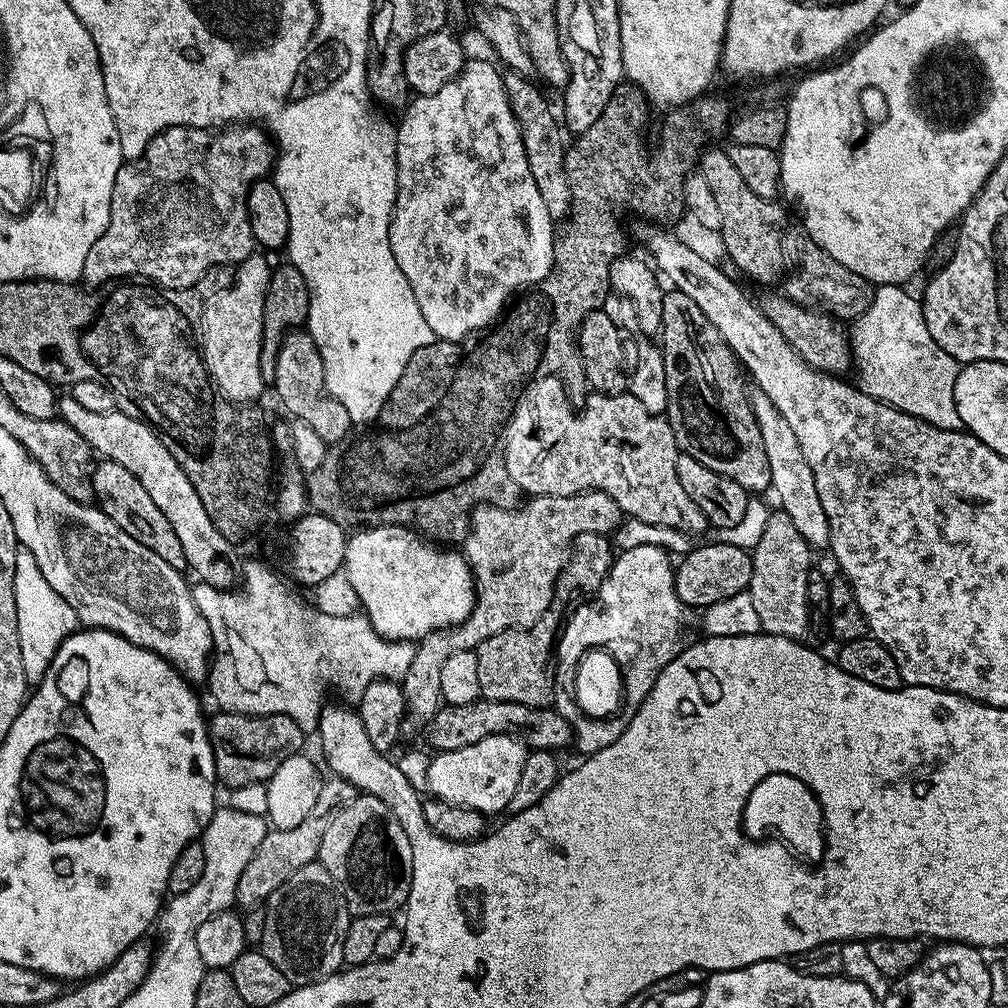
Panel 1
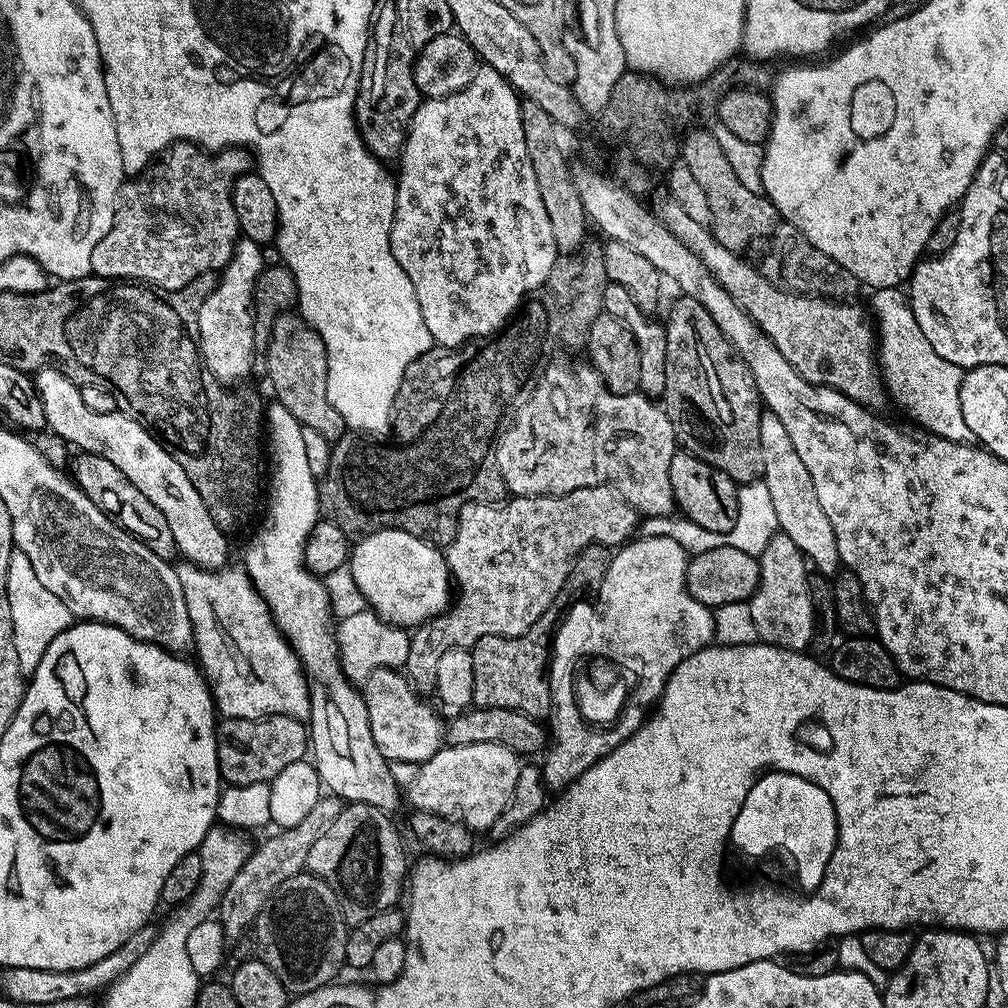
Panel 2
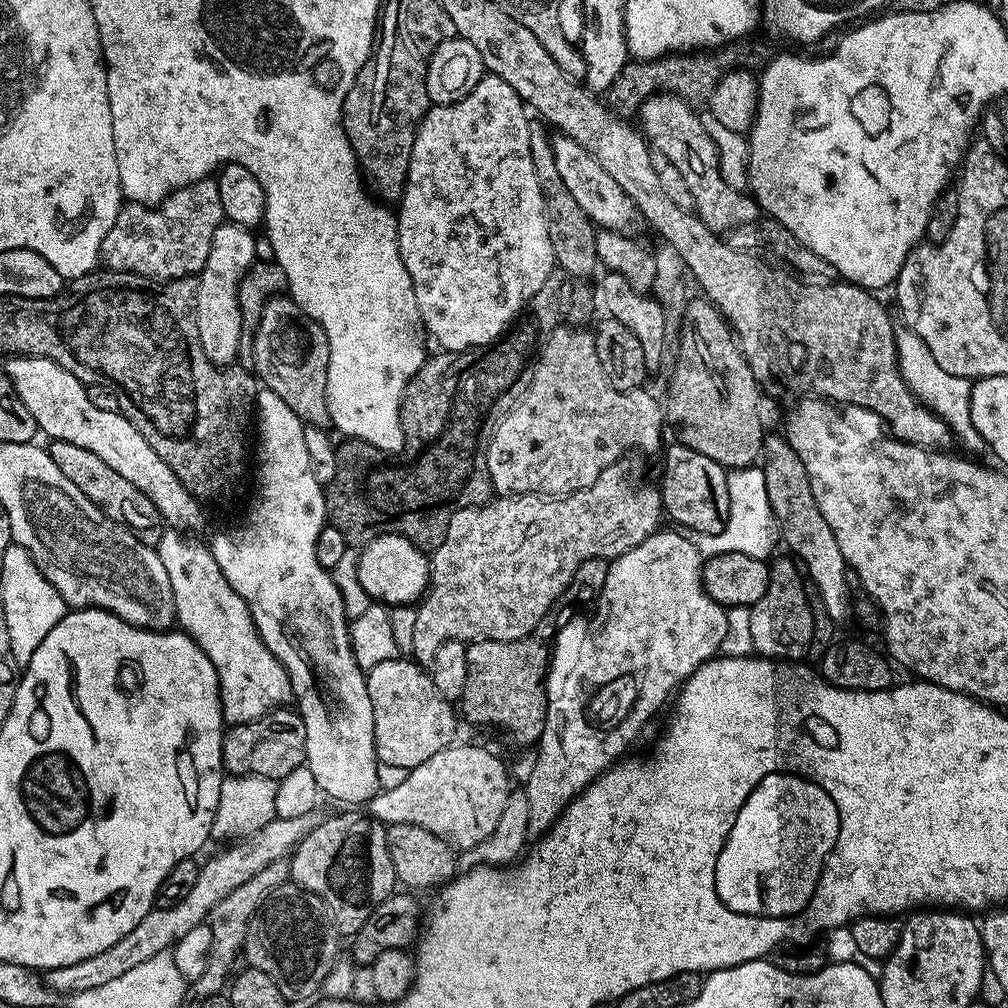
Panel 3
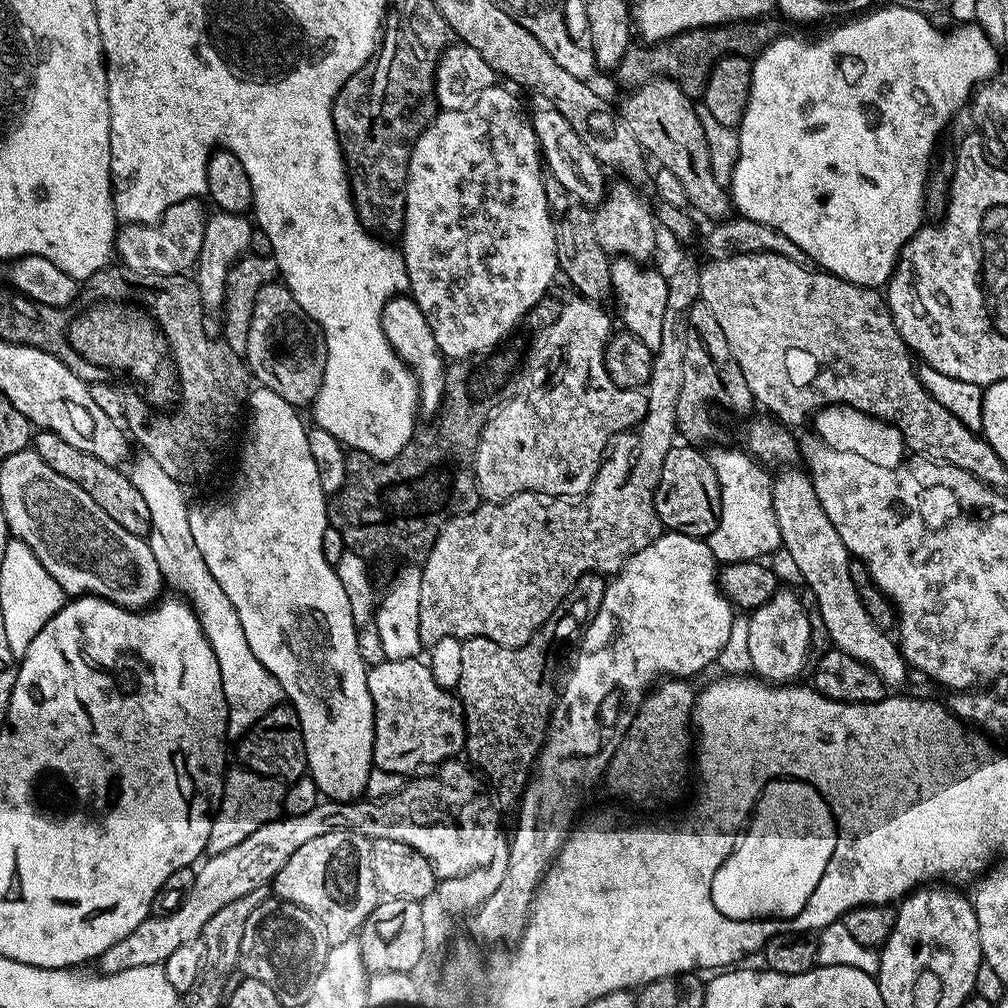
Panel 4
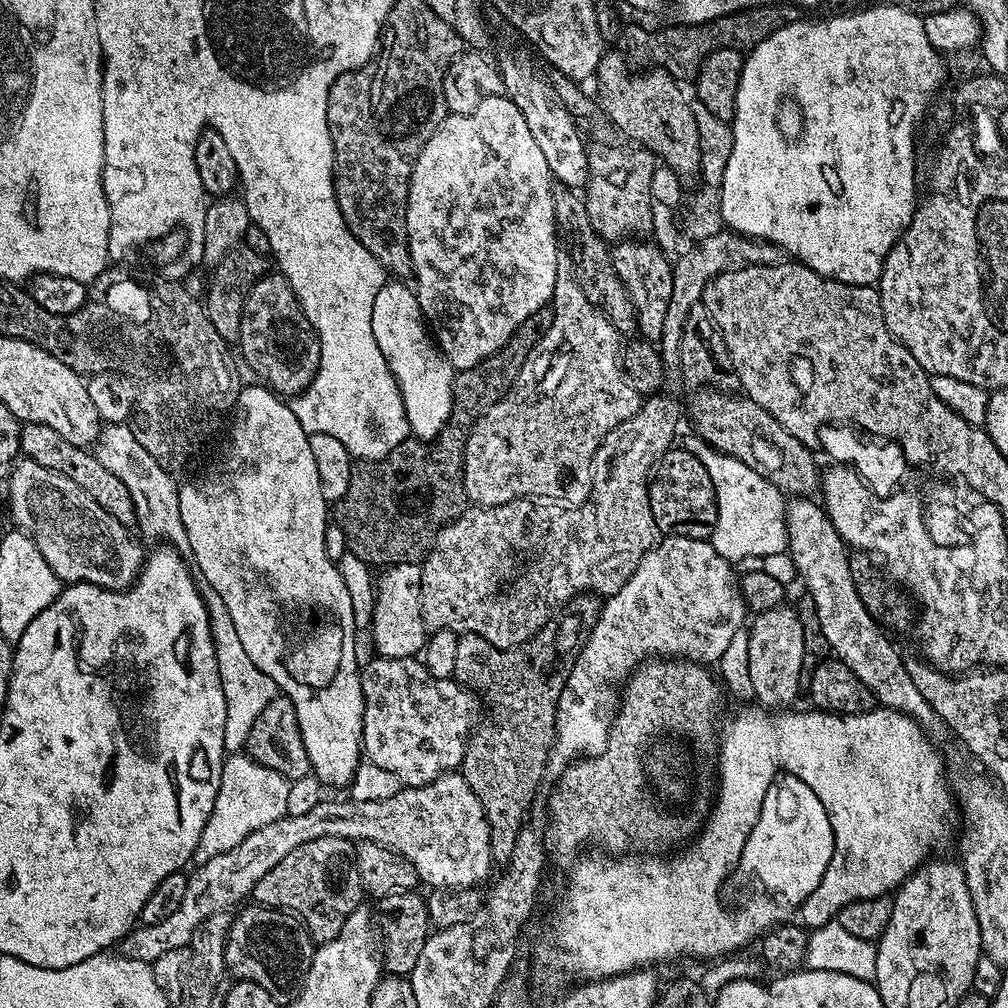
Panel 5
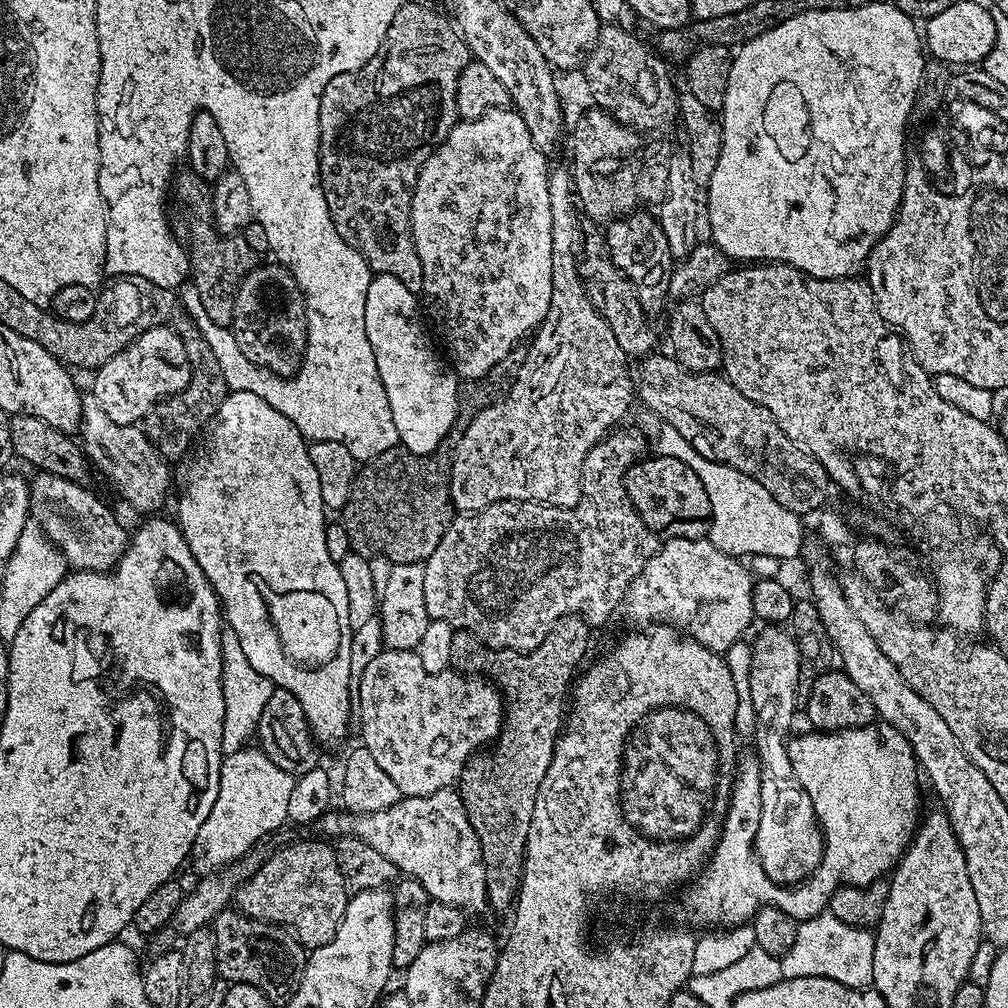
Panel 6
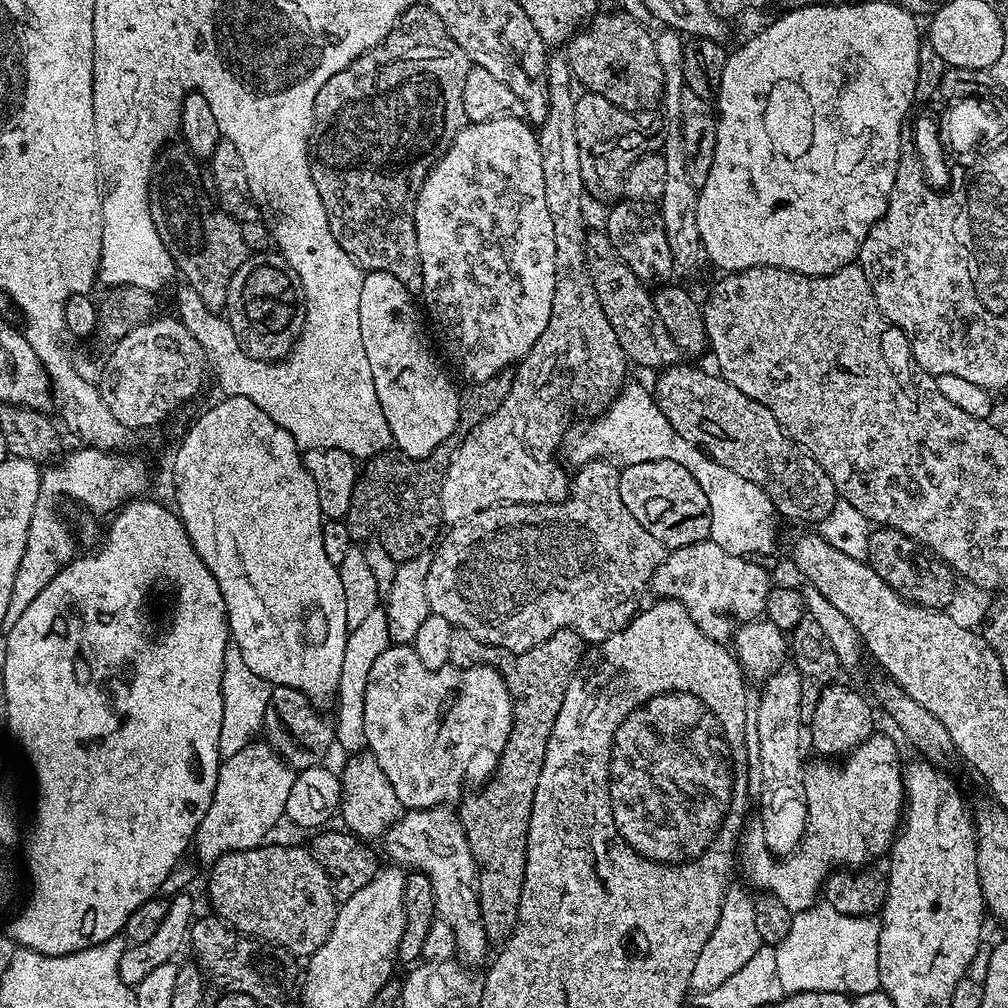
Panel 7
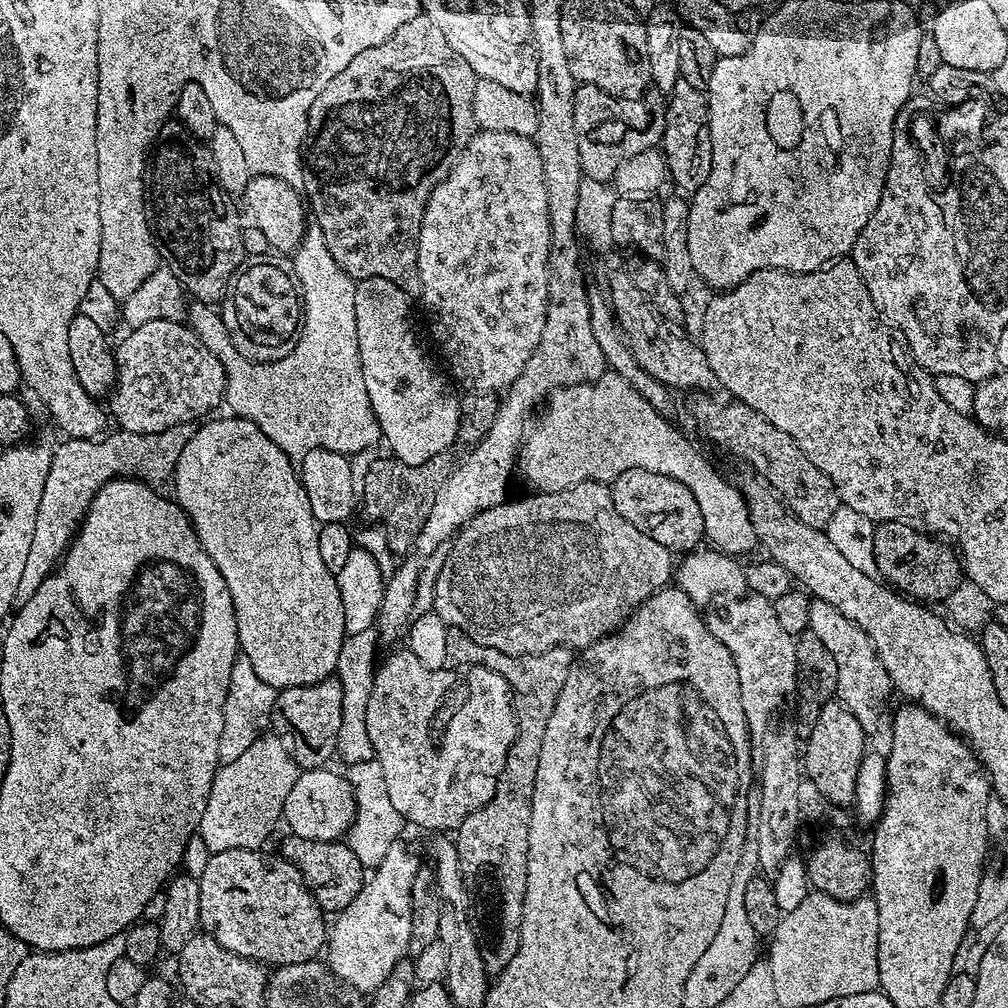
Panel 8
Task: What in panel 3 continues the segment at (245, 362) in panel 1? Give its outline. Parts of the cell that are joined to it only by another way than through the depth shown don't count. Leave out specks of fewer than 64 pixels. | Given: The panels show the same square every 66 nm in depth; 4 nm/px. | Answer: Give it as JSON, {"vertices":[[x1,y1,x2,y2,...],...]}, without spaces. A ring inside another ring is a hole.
{"vertices":[[227,222,220,224,218,230,214,230,214,238,210,242,210,254,198,273,196,280,198,338,202,342,206,358,210,358,210,362,217,366,232,366,237,363,236,355,240,352,240,339,246,336,242,310,238,302,238,290,242,278,252,269,253,264,257,263,256,239,251,228]]}

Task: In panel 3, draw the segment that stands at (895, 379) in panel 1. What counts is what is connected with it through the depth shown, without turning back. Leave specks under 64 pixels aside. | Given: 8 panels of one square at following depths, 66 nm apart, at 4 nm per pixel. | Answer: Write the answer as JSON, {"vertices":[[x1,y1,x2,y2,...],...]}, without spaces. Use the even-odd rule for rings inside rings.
{"vertices":[[900,330,896,333,896,357,902,378,910,391,934,415,947,422,953,437,959,443,961,440,969,448,967,449,969,453,980,451,983,453,986,448,984,439,982,434,978,434,974,426,974,417,970,415,970,394,973,381,950,374,950,370,942,370,942,366,934,362,934,354,930,354,930,346,926,346,922,338,918,338,916,334,907,330]]}

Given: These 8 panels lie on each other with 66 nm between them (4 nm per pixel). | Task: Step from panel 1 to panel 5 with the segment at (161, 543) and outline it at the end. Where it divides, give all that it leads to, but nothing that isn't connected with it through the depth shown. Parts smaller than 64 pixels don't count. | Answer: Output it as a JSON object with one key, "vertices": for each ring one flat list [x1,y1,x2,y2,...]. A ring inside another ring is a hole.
{"vertices":[[24,424,20,430,20,451,23,459,38,462,38,466,46,466,46,470,54,470,54,474,70,478,74,486,82,486,82,490,86,490,86,494,90,494,90,498,94,498,94,502,98,502,106,514,118,518,118,522,126,526,136,524,136,507,130,498,130,490,126,490,122,478,110,474,110,470,106,470,106,466,102,466,100,459,87,447,66,442,66,438,62,438,62,434,50,426]]}

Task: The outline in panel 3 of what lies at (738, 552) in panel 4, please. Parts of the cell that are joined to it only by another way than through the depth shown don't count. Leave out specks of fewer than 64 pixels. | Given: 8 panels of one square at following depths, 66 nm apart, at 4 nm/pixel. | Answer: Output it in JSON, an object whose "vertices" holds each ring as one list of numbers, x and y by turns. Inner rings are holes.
{"vertices":[[760,466,734,468,728,472,726,490,730,494,730,510,724,528,713,536,704,536,699,541,701,557,707,558,718,554,750,554,750,558,767,561,773,555,776,543,781,543,780,523,776,520,770,506,770,494,766,494,766,478]]}

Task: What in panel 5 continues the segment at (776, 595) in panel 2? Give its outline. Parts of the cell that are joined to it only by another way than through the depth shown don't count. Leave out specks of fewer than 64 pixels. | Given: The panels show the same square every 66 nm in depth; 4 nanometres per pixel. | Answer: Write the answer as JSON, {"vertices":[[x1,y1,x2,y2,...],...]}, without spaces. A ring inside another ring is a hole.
{"vertices":[[781,606,774,610,755,613,752,628,747,629,750,642,750,684,753,699,769,710,789,707,799,690,805,675,806,653,802,642,802,622,796,616,795,607]]}

